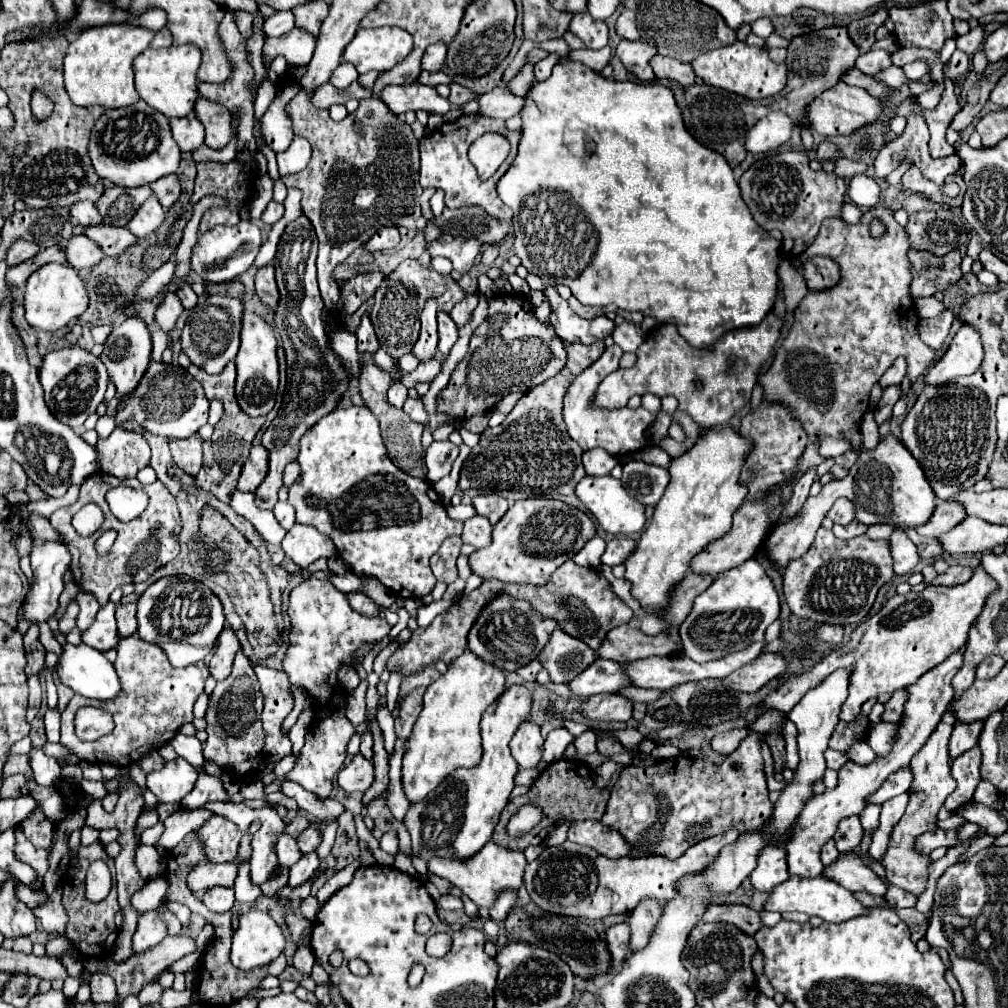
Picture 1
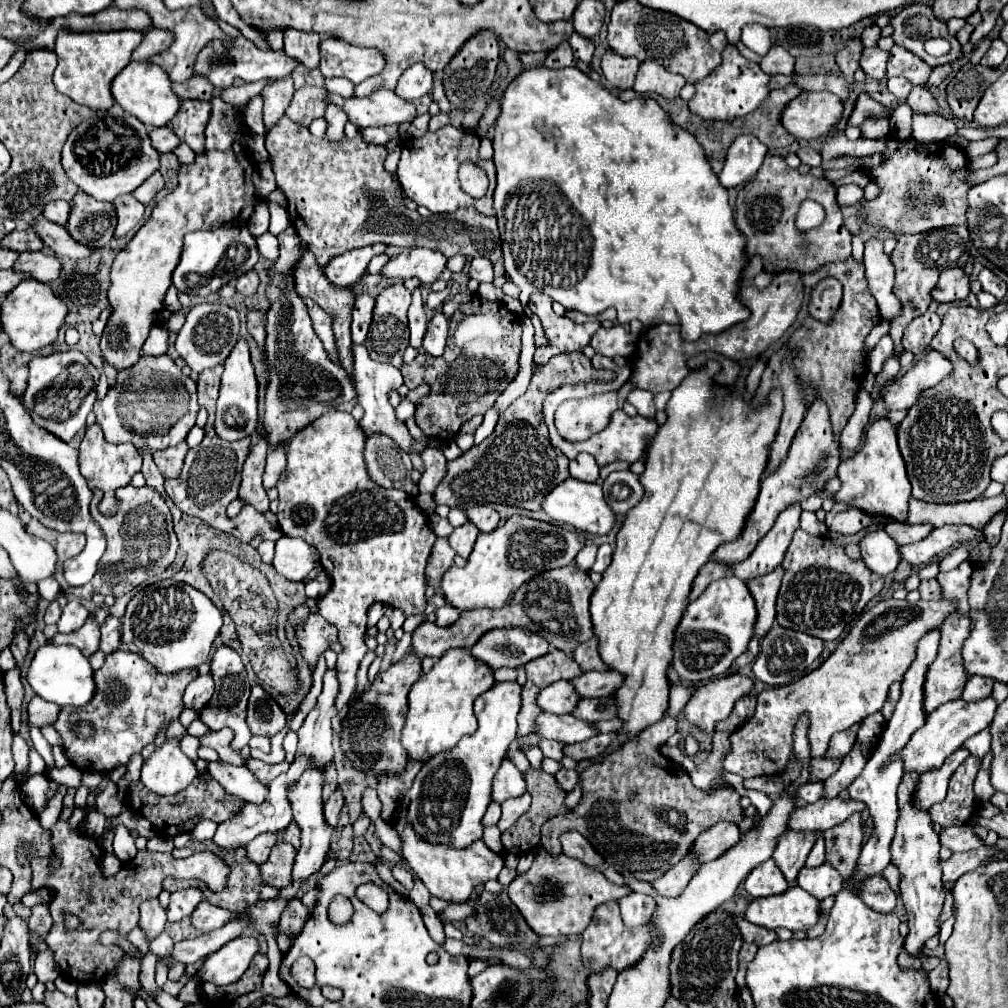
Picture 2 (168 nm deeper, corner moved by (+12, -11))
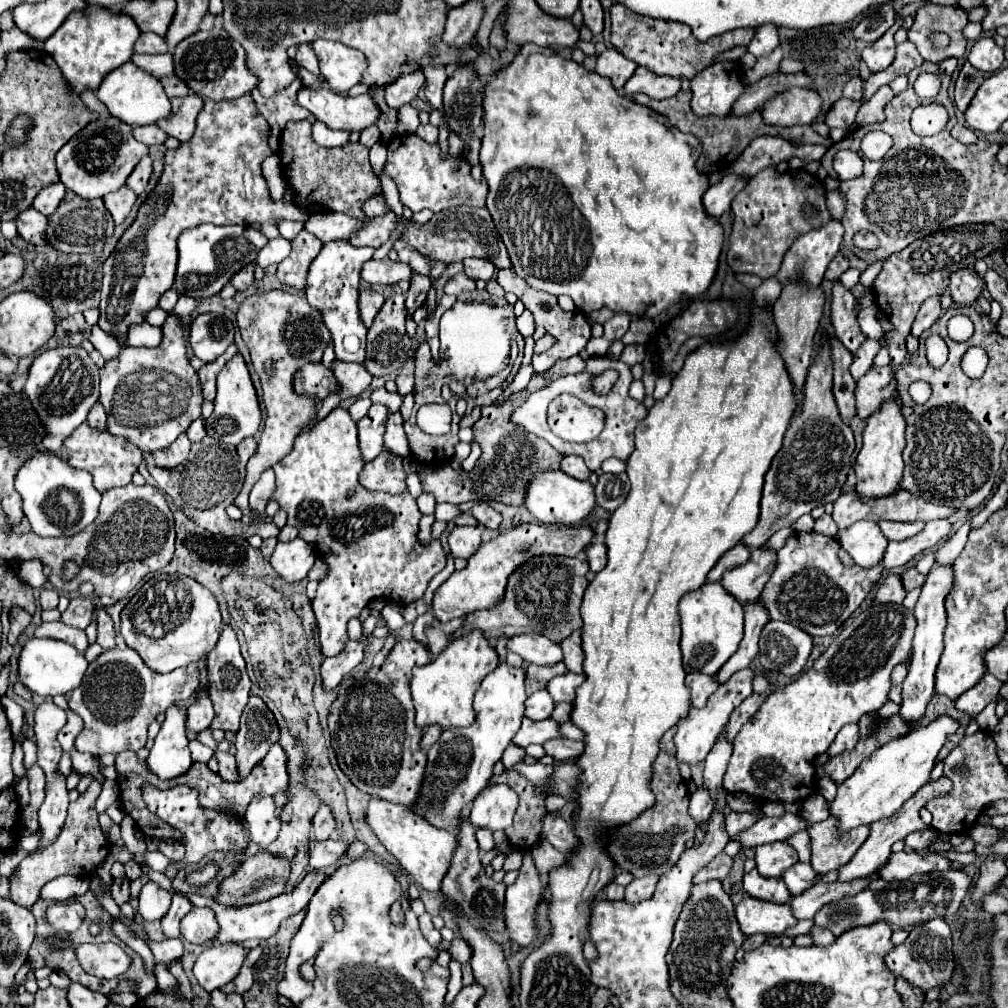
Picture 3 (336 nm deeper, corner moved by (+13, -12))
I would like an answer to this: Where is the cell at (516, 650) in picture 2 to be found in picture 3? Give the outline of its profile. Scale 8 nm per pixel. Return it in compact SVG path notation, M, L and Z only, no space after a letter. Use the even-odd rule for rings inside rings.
M524 633L510 637L506 651L518 653L526 663L536 665L556 665L558 661L562 661L560 645L552 643L542 633Z

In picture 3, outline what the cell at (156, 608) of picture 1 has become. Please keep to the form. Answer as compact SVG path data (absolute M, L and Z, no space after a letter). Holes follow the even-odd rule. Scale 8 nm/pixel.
M154 575L152 579L148 579L130 599L130 603L122 609L122 625L120 625L120 633L126 645L138 651L144 663L156 673L168 673L172 669L184 667L192 661L200 661L202 657L206 657L216 645L220 629L222 629L222 615L218 609L218 601L208 589L204 589L200 583L196 583L186 575Z

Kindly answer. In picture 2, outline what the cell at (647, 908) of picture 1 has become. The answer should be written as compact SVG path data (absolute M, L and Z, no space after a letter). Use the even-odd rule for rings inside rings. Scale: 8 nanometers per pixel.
M633 892L631 896L621 898L619 906L621 906L621 918L627 926L641 926L651 920L657 904L651 896Z

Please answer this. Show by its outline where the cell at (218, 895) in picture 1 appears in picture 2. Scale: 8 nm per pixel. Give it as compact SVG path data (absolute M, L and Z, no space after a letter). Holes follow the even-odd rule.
M203 900L191 914L191 924L193 928L201 930L201 932L213 932L217 928L221 928L221 924L225 924L225 920L229 920L229 916L237 916L237 912L229 912L223 908L217 908L213 904L209 904L207 900Z

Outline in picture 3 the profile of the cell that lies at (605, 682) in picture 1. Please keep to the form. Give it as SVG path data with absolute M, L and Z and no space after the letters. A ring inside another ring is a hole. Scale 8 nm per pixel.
M546 689L536 691L526 699L526 717L534 719L534 721L548 719L552 715L552 711L554 711L554 703Z

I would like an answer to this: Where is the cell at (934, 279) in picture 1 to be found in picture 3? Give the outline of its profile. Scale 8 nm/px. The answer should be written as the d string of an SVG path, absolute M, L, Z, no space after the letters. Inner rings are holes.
M958 269L950 277L948 291L950 291L954 303L972 305L976 301L976 297L980 295L982 285L984 285L984 281L974 269Z

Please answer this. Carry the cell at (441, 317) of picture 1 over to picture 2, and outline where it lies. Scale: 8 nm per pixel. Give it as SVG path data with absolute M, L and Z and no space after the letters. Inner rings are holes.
M437 310L435 316L429 320L427 324L427 334L423 338L423 350L431 356L441 356L443 350L445 350L445 342L447 342L447 326L449 320L447 316Z

